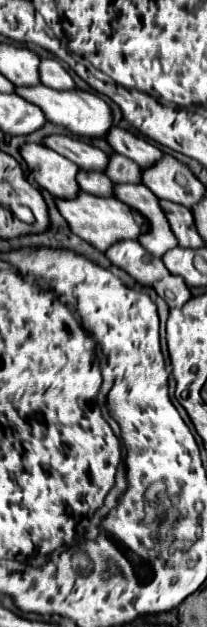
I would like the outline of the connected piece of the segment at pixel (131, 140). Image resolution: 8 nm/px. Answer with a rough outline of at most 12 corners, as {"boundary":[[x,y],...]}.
{"boundary":[[118,125],[106,133],[116,153],[140,167],[162,157],[158,147]]}

